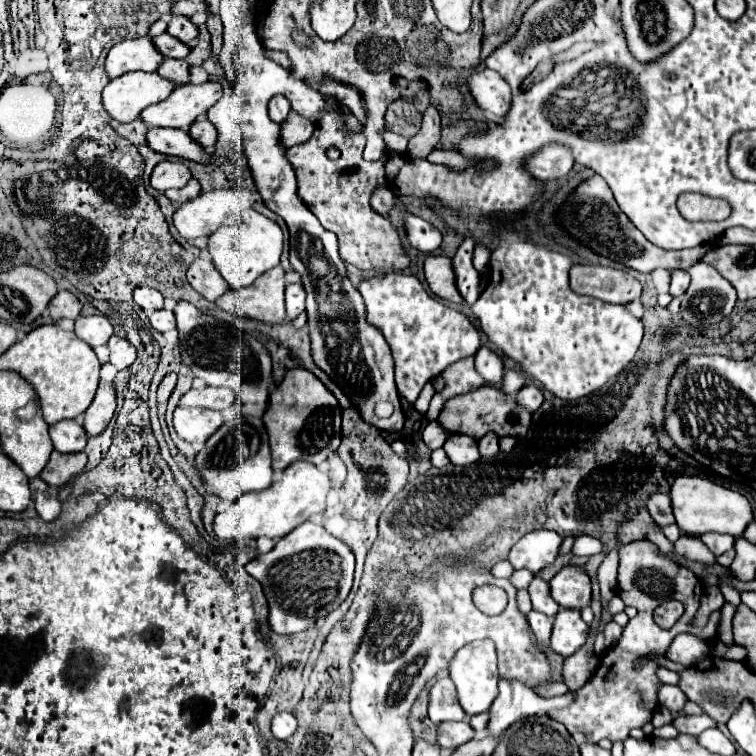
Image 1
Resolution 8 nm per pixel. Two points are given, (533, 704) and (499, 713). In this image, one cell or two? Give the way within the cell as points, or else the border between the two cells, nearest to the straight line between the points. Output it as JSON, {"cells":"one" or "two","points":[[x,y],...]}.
{"cells":"one","points":[[516,710]]}

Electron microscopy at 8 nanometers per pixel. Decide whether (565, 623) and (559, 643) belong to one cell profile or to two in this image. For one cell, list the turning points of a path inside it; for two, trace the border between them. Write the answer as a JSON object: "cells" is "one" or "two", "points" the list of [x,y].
{"cells":"one","points":[[565,633]]}

